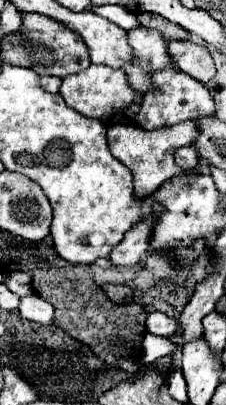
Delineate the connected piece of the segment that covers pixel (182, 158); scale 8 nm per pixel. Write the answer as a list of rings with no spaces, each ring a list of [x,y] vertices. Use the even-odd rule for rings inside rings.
[[[192,145],[176,149],[174,157],[176,157],[176,165],[178,165],[182,171],[186,171],[186,165],[198,165],[198,163],[200,163],[200,161],[198,161],[198,151],[196,151]]]

